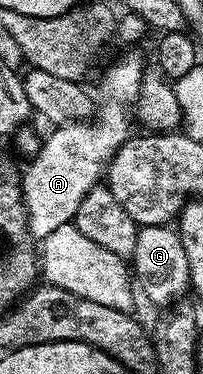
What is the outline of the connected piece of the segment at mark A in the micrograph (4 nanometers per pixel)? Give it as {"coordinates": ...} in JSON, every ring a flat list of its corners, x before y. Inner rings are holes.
{"coordinates":[[138,53,122,57,105,74,100,84,104,101,99,101,94,119,57,125,52,130,54,132,43,139,40,150,27,163,29,166,21,175,24,207,28,211,28,231,33,239,43,240,60,226,71,223,82,198,101,181,113,154,129,138,129,106,136,103,145,71,146,65],[124,104,128,104,128,108]]}

